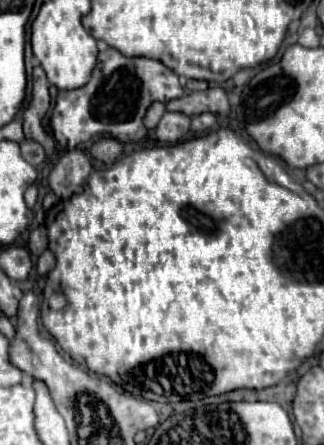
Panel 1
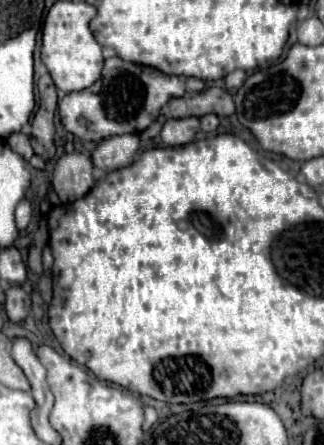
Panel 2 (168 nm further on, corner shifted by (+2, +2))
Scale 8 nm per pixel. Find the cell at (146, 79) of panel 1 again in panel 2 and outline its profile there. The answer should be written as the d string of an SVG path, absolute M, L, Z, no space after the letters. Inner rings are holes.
M117 56L107 58L105 66L103 66L103 74L101 80L97 84L93 84L87 90L81 92L71 92L67 94L61 102L59 102L59 116L61 122L65 126L67 132L79 136L81 140L91 140L91 142L101 142L109 136L119 136L119 134L139 134L143 132L151 122L157 120L161 108L171 100L171 98L179 98L185 94L185 84L177 78L177 76L169 76L159 72L157 68L151 66L141 66L141 64L133 64L133 62L125 62Z

